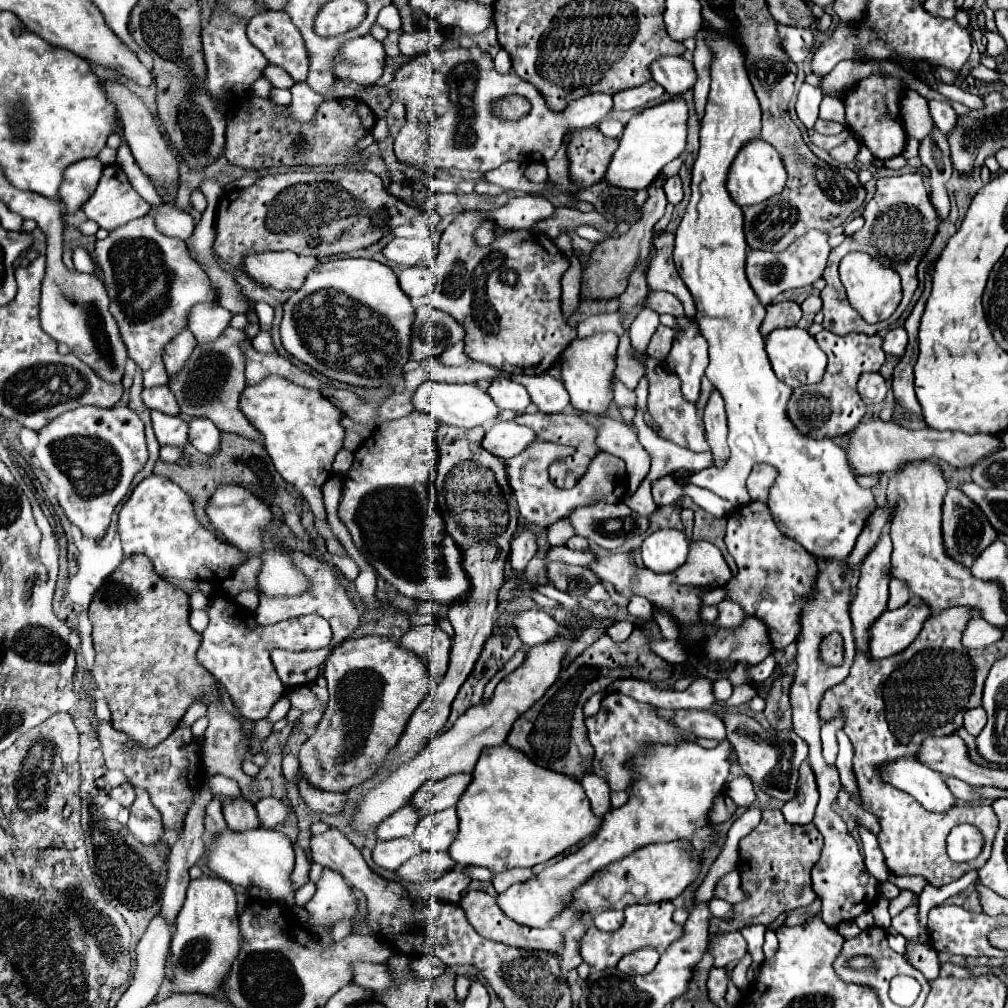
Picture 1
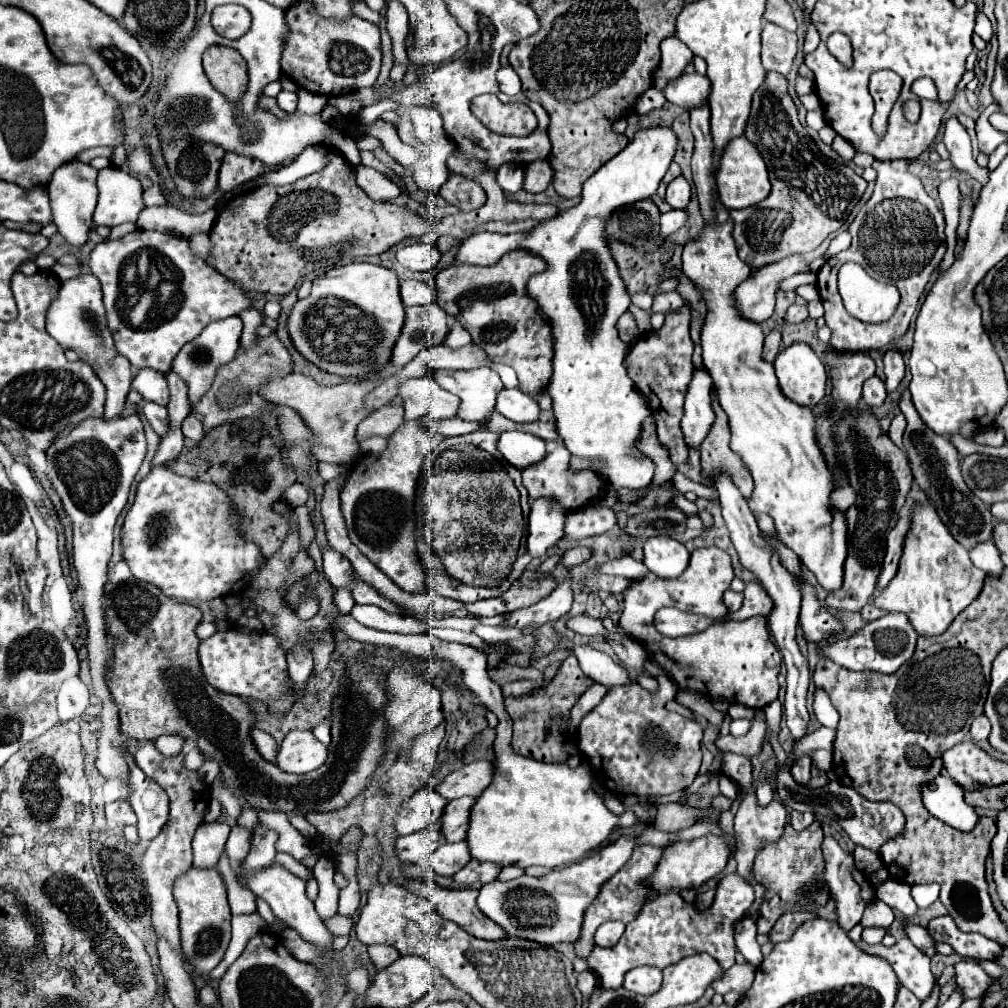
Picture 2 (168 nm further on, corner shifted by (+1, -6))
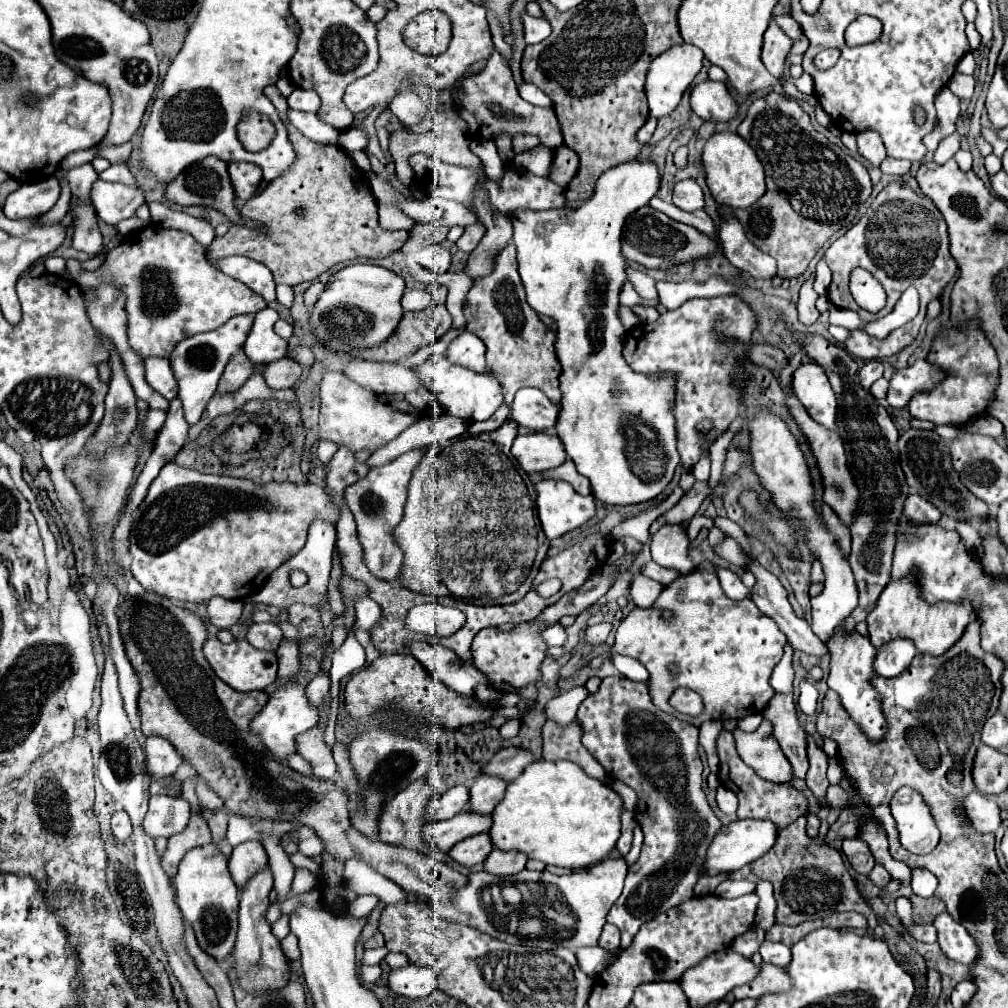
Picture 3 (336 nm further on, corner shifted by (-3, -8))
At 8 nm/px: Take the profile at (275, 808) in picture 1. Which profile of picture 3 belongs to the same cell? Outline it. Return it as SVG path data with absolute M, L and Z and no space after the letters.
M264 866L260 872L256 872L240 890L240 916L238 916L238 938L232 952L232 968L240 974L240 986L244 990L272 990L280 988L284 982L288 982L288 958L280 950L278 938L270 932L268 922L264 920L264 914L270 906L268 892L272 890L274 880L270 866Z

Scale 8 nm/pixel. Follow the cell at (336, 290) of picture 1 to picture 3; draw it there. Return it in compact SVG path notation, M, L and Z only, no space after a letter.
M374 264L346 266L346 268L342 268L336 274L330 276L330 280L326 282L324 292L320 294L314 310L310 312L312 332L314 332L314 336L318 338L318 342L322 346L326 346L328 350L332 350L332 352L336 352L340 356L344 354L344 356L352 358L352 354L350 354L352 350L376 348L376 346L380 346L380 344L384 344L388 340L388 334L394 334L396 324L404 316L404 310L400 306L402 294L404 294L404 280L396 272L386 270L382 266L374 266Z

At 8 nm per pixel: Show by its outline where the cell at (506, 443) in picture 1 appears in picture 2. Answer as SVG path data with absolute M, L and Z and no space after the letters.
M518 430L500 434L498 450L518 470L524 470L532 464L542 462L548 454L544 440L540 440L538 436L526 434L526 432L518 432Z

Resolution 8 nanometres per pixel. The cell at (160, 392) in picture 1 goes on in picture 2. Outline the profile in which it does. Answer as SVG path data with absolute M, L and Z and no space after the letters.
M142 368L134 380L132 388L136 388L144 400L152 400L156 404L168 404L168 382L162 372L152 372L152 368Z

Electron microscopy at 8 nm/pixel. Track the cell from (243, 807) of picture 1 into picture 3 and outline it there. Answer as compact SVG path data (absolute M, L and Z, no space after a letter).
M248 840L238 844L232 850L232 856L228 860L228 868L232 874L232 880L236 882L236 886L244 886L244 882L256 874L256 870L260 870L260 866L264 866L268 862L268 856L262 848L262 844L258 840Z

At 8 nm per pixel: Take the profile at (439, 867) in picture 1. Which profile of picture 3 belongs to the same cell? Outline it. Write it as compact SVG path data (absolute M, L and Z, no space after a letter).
M476 834L472 838L466 838L462 842L458 842L450 852L448 856L458 862L460 866L466 866L466 868L472 868L476 864L482 864L484 858L492 852L492 844L488 842L488 834Z

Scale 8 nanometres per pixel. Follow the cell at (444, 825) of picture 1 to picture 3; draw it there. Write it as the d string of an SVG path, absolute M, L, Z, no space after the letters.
M478 776L474 786L470 788L470 800L466 804L468 812L476 814L490 814L504 796L506 782L500 782L500 778L488 778L488 776Z

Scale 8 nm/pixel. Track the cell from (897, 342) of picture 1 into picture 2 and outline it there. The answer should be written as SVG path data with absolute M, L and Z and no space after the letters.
M888 350L884 356L884 374L886 374L886 390L894 392L906 376L906 366L902 354L898 350Z

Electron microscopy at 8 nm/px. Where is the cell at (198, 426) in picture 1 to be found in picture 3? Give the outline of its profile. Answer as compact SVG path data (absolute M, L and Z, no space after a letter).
M248 314L234 316L226 324L222 324L220 328L216 328L214 332L206 332L206 334L198 334L198 336L186 338L182 344L178 344L176 352L172 352L170 362L172 362L172 370L174 370L176 382L180 386L178 398L184 404L184 418L186 418L186 422L190 426L194 426L200 420L200 416L202 416L208 400L216 392L218 380L220 380L226 364L240 350L240 346L244 346L246 338L250 334L252 322L254 322L254 318L248 316Z

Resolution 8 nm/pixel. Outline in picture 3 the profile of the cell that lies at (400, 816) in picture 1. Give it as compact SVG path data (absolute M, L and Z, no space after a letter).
M454 786L448 792L444 792L442 796L434 798L426 810L424 810L424 824L430 822L438 822L438 820L448 820L456 814L460 814L466 808L466 802L470 798L470 792L466 786Z

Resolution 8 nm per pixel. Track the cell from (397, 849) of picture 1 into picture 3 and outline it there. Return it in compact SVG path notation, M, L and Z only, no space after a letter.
M460 812L450 820L426 824L422 830L422 840L440 852L448 852L456 842L464 838L488 832L490 824L492 824L490 814L482 816L474 812Z

